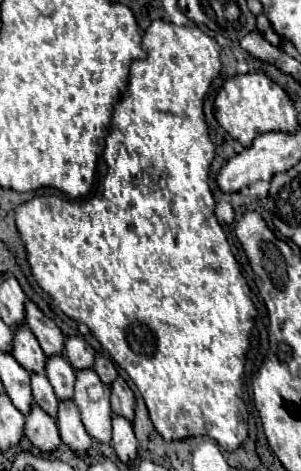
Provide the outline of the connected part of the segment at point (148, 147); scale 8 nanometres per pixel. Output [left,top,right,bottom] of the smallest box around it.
[16,20,256,452]

